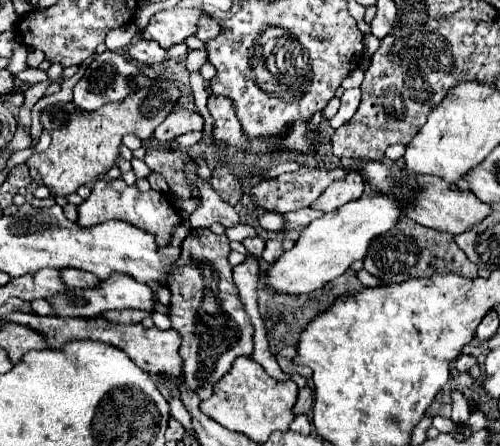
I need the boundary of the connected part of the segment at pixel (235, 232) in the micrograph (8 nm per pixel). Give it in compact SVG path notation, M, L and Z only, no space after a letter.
M237 224L237 226L231 226L231 228L225 228L225 234L227 234L229 240L241 242L247 236L255 236L255 230L251 226L247 226L247 224Z

